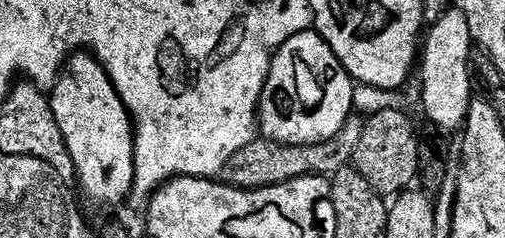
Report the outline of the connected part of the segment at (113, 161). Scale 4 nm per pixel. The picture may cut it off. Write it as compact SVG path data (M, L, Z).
M74 53L64 62L50 91L56 94L56 121L62 129L62 139L81 191L96 205L123 206L134 183L136 138L128 108L112 86L108 73L91 53Z

